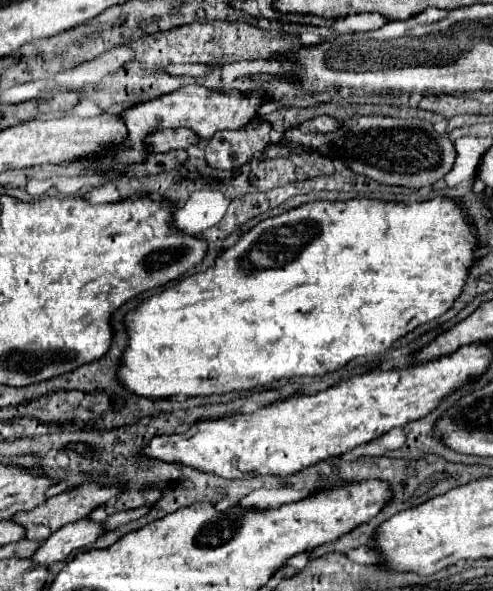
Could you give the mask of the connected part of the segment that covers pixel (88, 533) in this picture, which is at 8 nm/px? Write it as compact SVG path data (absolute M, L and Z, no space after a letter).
M82 519L76 523L68 523L62 529L58 529L56 533L52 533L42 547L36 549L36 553L32 555L32 561L44 567L50 567L54 563L64 561L72 551L76 549L84 549L86 545L94 543L100 535L104 533L100 523Z

